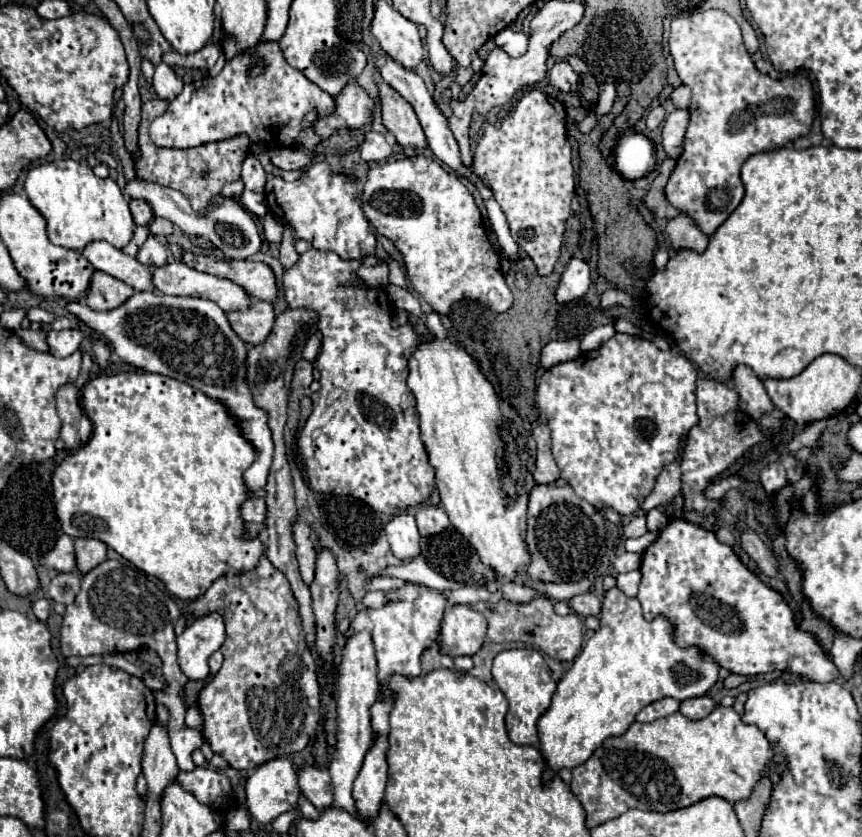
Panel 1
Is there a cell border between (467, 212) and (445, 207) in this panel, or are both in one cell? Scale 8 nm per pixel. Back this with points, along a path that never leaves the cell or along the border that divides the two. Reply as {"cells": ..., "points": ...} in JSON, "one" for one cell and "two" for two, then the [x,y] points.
{"cells":"one","points":[[456,211]]}

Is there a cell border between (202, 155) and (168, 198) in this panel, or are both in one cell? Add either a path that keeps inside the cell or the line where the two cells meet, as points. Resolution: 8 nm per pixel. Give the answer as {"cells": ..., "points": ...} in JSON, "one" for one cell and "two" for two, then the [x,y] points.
{"cells":"two","points":[[137,178],[180,191],[180,193],[184,194],[184,197],[188,198],[192,209],[195,209],[198,213],[205,213],[205,210],[212,205]]}

